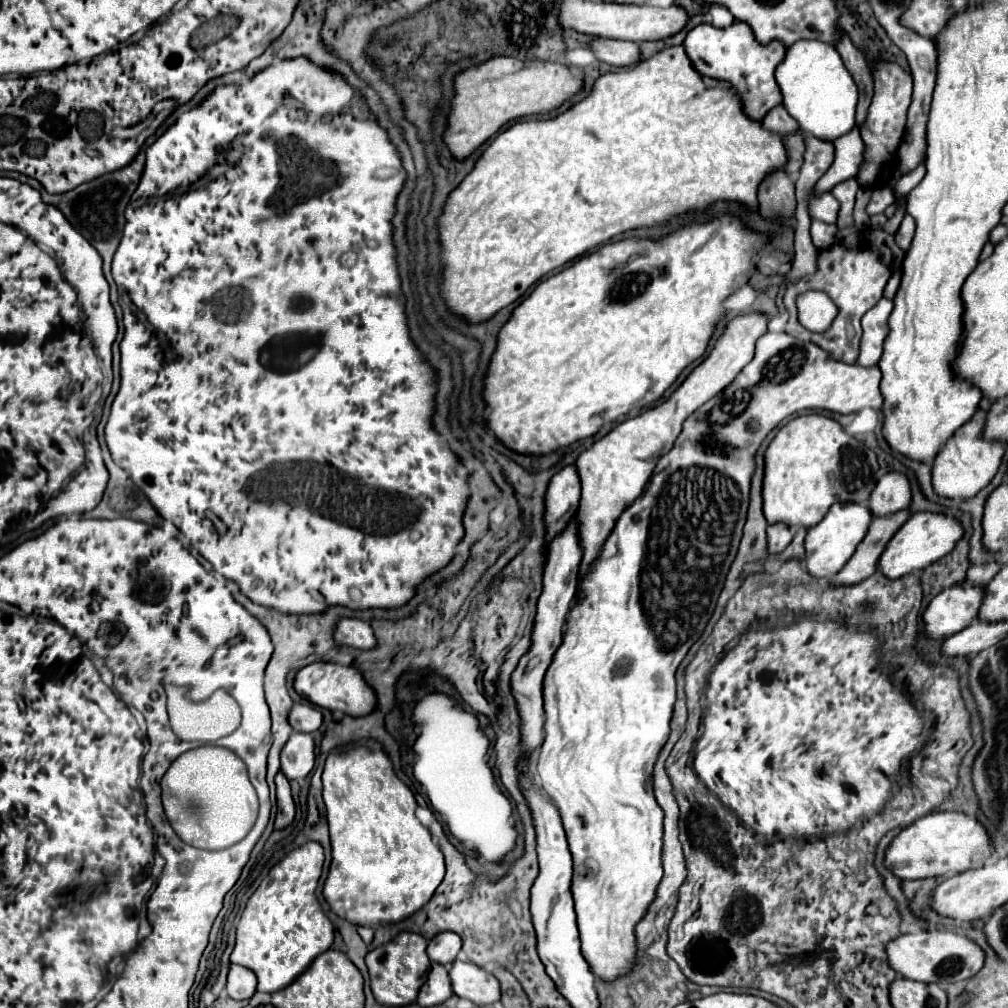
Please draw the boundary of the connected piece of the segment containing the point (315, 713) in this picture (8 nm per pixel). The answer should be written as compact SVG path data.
M295 704L289 710L289 724L297 732L315 732L323 724L323 714L313 704Z

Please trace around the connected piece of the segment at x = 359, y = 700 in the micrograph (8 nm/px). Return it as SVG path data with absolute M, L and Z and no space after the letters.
M313 662L297 672L293 686L299 696L307 696L309 702L313 702L315 706L323 706L327 710L341 710L349 716L367 716L371 710L375 710L375 702L377 702L373 690L365 684L361 672L353 666Z

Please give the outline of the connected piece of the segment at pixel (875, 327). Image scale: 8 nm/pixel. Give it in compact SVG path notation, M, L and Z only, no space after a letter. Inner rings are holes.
M881 300L875 308L871 308L863 316L863 338L861 338L861 352L859 352L859 366L875 366L883 354L883 342L889 334L889 316L893 312L893 300ZM879 304L885 304L883 308Z

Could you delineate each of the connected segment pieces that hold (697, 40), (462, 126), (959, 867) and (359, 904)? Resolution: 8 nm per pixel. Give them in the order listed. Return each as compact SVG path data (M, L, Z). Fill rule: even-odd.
M735 20L727 28L715 28L711 24L699 24L685 38L685 50L693 66L701 76L729 80L743 98L743 108L753 120L763 120L769 108L781 102L781 90L775 82L775 68L785 56L785 46L779 40L761 44L755 40L753 30L747 22Z
M493 56L453 78L453 98L443 142L447 144L451 156L463 162L507 122L531 114L551 112L581 92L581 88L583 78L573 74L565 64L543 60L525 62L511 56Z
M931 812L903 828L885 850L885 866L899 880L951 876L985 866L991 858L991 838L983 824L959 812Z
M367 738L331 750L323 768L323 800L333 846L333 862L323 886L323 896L331 904L331 910L353 924L389 924L423 908L445 876L443 852L431 842L429 830L417 820L417 802L411 790L395 776L383 744Z

